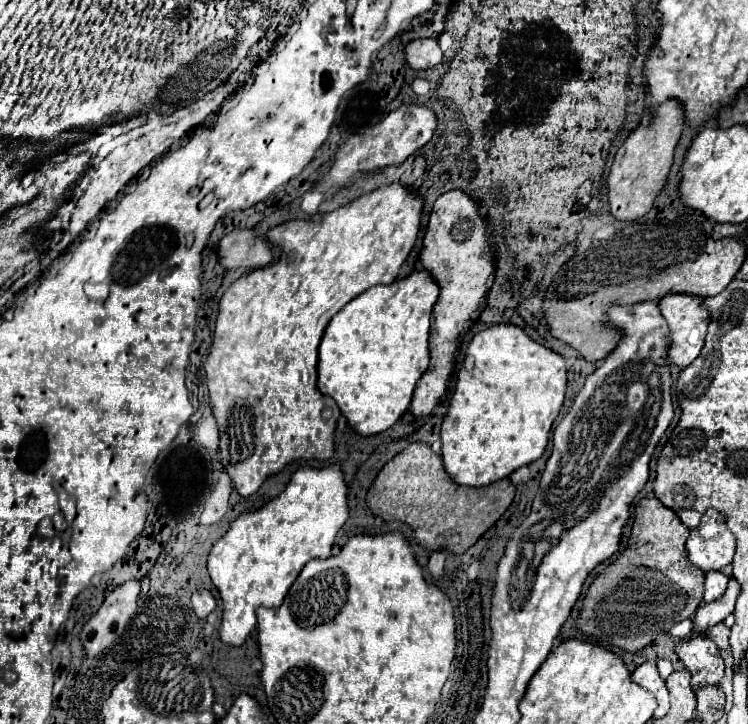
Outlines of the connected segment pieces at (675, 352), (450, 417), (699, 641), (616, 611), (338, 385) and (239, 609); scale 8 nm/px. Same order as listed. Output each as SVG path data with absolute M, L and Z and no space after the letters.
M668 295L658 307L670 329L668 361L684 369L700 355L708 327L708 309L700 297L692 295Z
M496 323L476 333L468 345L468 355L474 357L474 367L460 369L456 391L442 421L442 459L446 473L456 483L482 487L508 477L518 467L528 465L544 455L552 423L564 403L568 371L560 353L536 343L512 323Z
M704 635L676 643L676 653L692 673L692 689L700 685L720 685L724 679L724 659L716 643Z
M656 497L642 499L636 505L626 549L592 579L574 629L592 645L612 653L636 653L660 633L670 631L672 625L692 617L702 603L704 571L692 567L686 559L684 543L688 533L690 529L678 515Z
M428 271L354 297L328 323L318 347L318 389L330 395L360 435L392 427L410 407L416 381L428 369L430 313L440 287Z
M338 463L326 465L322 469L316 467L300 467L290 483L284 487L284 491L266 503L260 509L242 513L226 531L222 539L218 539L208 555L208 571L212 577L212 583L218 587L224 613L222 613L222 625L220 625L220 639L228 645L242 645L248 633L256 627L256 609L258 607L280 607L284 601L284 595L288 593L290 585L300 575L302 567L316 557L330 557L332 545L336 539L336 533L342 529L346 519L350 517L348 509L348 497L350 489L344 481L342 469Z

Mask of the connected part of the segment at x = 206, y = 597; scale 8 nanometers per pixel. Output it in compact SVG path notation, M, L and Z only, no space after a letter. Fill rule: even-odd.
M202 589L202 591L196 591L192 595L192 609L194 613L204 619L208 613L212 613L216 609L216 599L214 595L208 591L208 589Z

